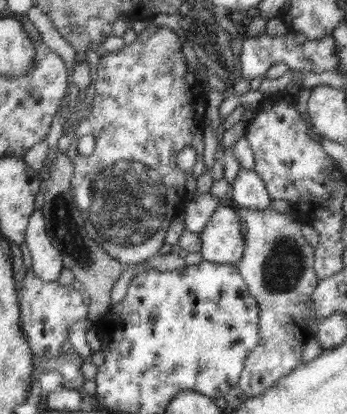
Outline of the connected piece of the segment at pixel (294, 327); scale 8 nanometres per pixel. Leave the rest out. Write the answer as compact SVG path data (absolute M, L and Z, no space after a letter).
M236 208L236 210L241 223L244 222L245 228L247 228L247 232L245 232L245 250L240 258L238 271L242 276L242 280L245 281L245 284L248 286L248 294L257 302L258 306L258 336L260 341L244 360L244 368L240 371L240 379L238 382L241 390L251 398L265 393L266 390L271 388L282 376L289 374L299 363L303 362L303 349L305 348L307 340L316 336L315 330L319 320L321 320L321 318L316 318L315 315L311 315L311 312L313 312L313 294L317 283L320 282L320 278L317 278L316 272L314 271L314 248L312 248L302 236L300 222L298 222L293 215L280 214L273 208L267 208L267 210L245 210L245 208Z

